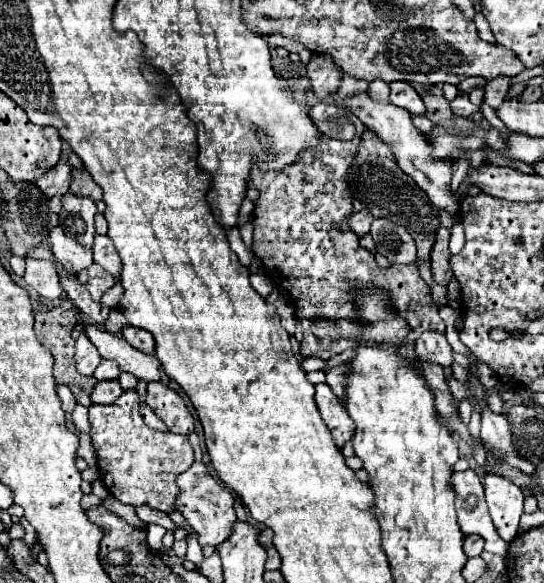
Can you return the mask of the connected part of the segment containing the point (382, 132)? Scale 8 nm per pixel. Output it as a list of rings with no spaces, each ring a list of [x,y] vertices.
[[[359,93],[359,95],[351,97],[351,99],[347,99],[345,105],[353,111],[353,115],[357,115],[363,121],[363,125],[367,129],[371,129],[393,151],[393,155],[399,159],[399,167],[427,193],[429,201],[437,209],[444,209],[450,215],[455,215],[459,211],[460,204],[455,202],[455,196],[450,191],[453,161],[449,161],[449,159],[433,159],[429,155],[433,151],[433,143],[425,137],[423,131],[419,131],[413,125],[411,113],[407,113],[405,109],[395,107],[395,105],[375,103],[375,101],[369,99],[367,93]]]

